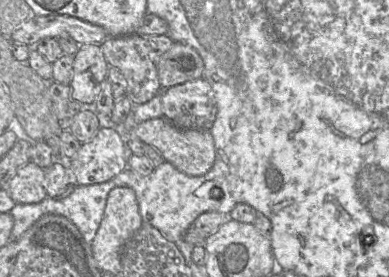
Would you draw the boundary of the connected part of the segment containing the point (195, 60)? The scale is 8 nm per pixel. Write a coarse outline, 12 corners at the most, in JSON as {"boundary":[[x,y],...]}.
{"boundary":[[175,42],[156,66],[161,90],[200,79],[199,53]]}

